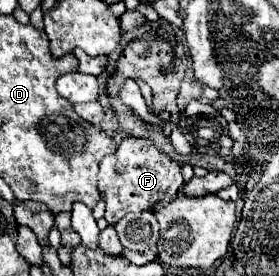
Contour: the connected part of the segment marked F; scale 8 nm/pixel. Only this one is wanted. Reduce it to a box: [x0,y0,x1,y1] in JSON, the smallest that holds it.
[98,137,184,225]

